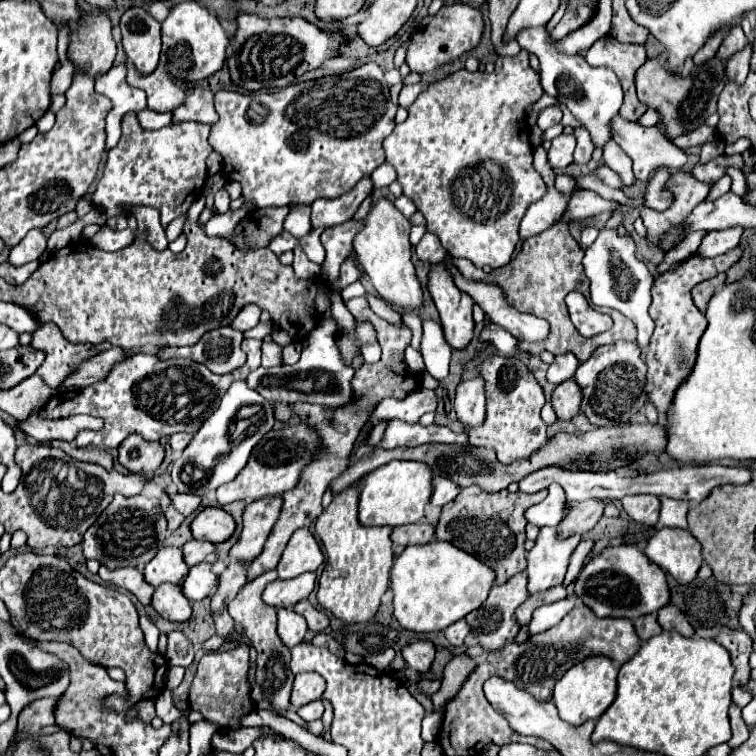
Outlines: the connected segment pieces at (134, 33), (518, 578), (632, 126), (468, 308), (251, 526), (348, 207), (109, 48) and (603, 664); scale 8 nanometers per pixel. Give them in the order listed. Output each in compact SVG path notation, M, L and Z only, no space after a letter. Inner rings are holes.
M130 7L120 19L122 47L128 61L144 75L150 75L158 65L160 55L160 23L142 7Z
M526 571L514 575L512 579L508 579L504 585L494 585L490 589L490 595L488 599L484 601L484 605L472 613L466 615L466 621L472 629L472 633L478 637L480 645L488 651L498 651L500 647L504 647L506 643L510 643L518 631L520 631L520 623L516 621L516 615L514 611L528 599L528 589L526 589L526 583L528 583L528 577L526 577Z
M616 115L616 119L610 121L610 131L612 131L612 139L628 153L628 157L634 161L634 175L640 181L648 181L650 175L660 169L660 167L668 167L668 169L680 169L686 163L686 155L682 149L678 149L674 143L670 143L656 127L642 127L638 121L628 121L622 119L620 115Z
M440 263L434 265L430 271L428 289L438 307L448 345L452 349L464 349L474 337L472 297L468 293L458 291L458 287L454 285L454 279Z
M268 495L250 503L244 511L244 527L240 539L236 547L232 547L230 557L246 559L246 563L256 559L268 539L268 533L272 531L272 525L280 517L280 509L282 497L278 495Z
M362 177L356 187L336 199L316 199L312 203L312 227L332 227L354 217L360 203L372 193L372 179Z
M84 13L70 33L68 57L90 77L108 71L116 57L112 23L106 13Z
M588 657L584 663L572 667L554 687L554 705L566 723L582 725L588 719L598 719L616 699L616 675L618 667L606 657Z

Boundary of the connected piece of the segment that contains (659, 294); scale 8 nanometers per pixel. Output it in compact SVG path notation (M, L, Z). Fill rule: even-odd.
M740 245L730 249L728 253L712 257L712 259L700 257L700 255L690 255L678 267L674 267L672 271L658 275L654 279L650 315L656 323L656 329L654 329L654 335L652 335L648 351L646 351L646 365L648 365L648 381L654 385L654 389L650 391L650 399L654 401L660 415L666 415L668 407L672 405L676 389L692 373L692 367L694 367L696 355L698 355L700 337L704 335L704 331L708 327L704 313L698 311L698 307L694 305L694 301L690 297L692 287L710 277L716 277L718 273L726 273L734 263L740 261L740 257L742 257Z

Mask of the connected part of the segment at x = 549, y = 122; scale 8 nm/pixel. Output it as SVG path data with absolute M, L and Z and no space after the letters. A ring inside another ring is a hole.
M550 105L550 107L546 107L546 109L542 109L542 111L538 113L538 127L544 129L544 131L546 131L548 127L560 123L560 121L562 121L562 109L560 109L558 105Z

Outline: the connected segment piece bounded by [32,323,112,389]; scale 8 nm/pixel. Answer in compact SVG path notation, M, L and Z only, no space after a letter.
M46 323L46 327L36 329L32 337L34 337L32 347L46 353L46 358L36 374L54 389L60 389L64 379L72 375L72 371L76 371L82 361L112 347L110 343L92 345L92 347L76 347L74 343L68 343L64 339L64 335L54 323Z

